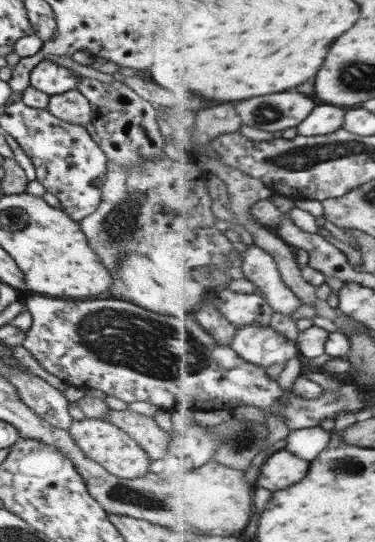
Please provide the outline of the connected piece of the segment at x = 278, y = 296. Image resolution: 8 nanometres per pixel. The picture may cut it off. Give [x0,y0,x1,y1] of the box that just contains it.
[240,245,296,314]

